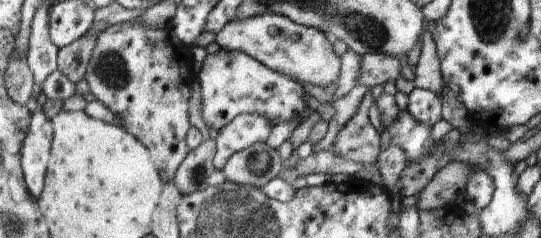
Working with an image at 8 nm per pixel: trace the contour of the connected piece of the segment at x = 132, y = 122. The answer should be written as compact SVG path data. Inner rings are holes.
M127 21L121 24L111 25L103 29L96 45L93 47L86 73L85 80L89 84L91 94L95 95L97 101L107 105L113 111L115 116L120 116L122 127L137 140L145 140L149 148L153 148L153 160L161 164L161 172L165 172L165 182L173 180L174 174L183 159L187 156L187 144L185 144L185 134L189 130L189 83L195 81L195 76L191 74L190 80L181 78L181 56L177 52L175 42L179 40L173 37L173 42L169 40L171 34L170 26L168 28L154 30L144 28L142 25ZM181 86L187 88L187 92L181 90Z

